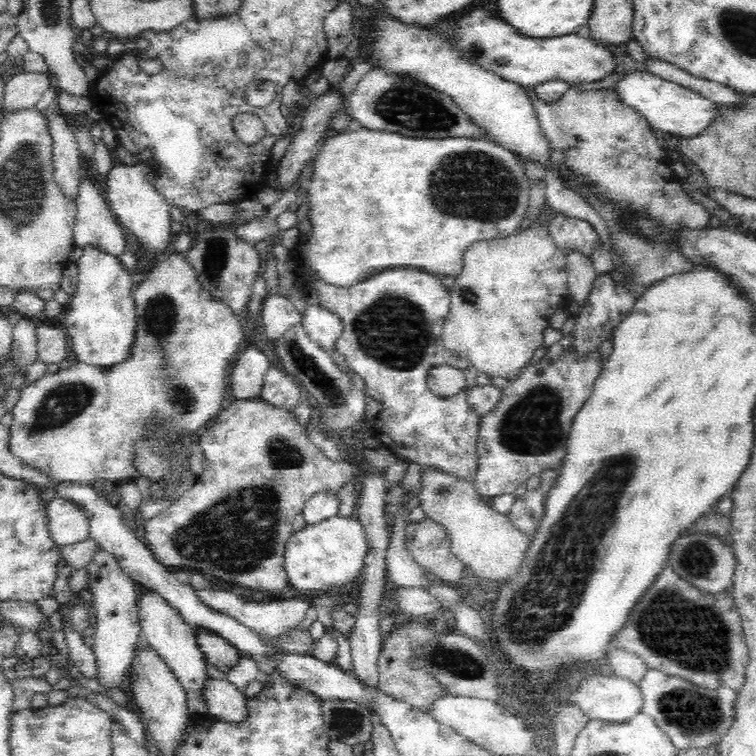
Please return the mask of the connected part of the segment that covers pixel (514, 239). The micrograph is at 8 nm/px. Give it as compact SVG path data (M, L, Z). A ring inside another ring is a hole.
M537 223L509 237L478 241L464 255L463 271L449 288L450 314L446 318L441 340L443 346L458 357L472 363L491 379L508 379L524 369L536 350L543 344L544 331L557 310L571 307L568 288L567 258L548 234L549 229Z

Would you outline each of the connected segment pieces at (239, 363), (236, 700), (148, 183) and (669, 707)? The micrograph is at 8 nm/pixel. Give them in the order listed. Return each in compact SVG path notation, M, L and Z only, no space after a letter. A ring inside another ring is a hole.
M253 345L244 346L242 354L234 364L230 393L232 401L261 396L268 372L271 370L268 356Z
M210 679L205 688L209 714L219 721L242 724L249 717L246 696L230 681Z
M146 156L138 164L126 165L120 162L120 164L112 166L106 173L108 192L105 199L123 228L132 237L138 238L138 242L142 242L139 252L145 253L148 260L145 267L148 268L151 259L158 256L160 252L164 252L170 244L172 233L170 226L177 214L173 207L166 202L163 194L153 185L153 181L148 179L147 173Z
M652 669L647 670L639 687L643 700L641 711L656 720L660 730L679 751L696 747L716 747L734 724L739 690L728 686L704 688L696 686L686 678Z

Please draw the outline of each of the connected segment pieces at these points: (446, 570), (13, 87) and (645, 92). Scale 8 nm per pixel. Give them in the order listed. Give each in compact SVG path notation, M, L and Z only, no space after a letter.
M428 517L420 522L411 522L405 528L405 543L414 560L432 578L452 586L460 583L465 573L465 566L452 552L448 531L439 522Z
M51 71L15 74L9 81L6 80L2 112L36 107L52 80L54 76Z
M648 71L625 72L610 89L616 93L621 104L630 106L635 112L640 113L660 135L669 133L686 138L696 136L716 118L718 112L716 104L711 100Z

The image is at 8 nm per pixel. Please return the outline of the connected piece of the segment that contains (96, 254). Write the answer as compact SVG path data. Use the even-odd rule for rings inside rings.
M86 244L75 263L78 268L77 288L69 299L70 310L61 317L78 361L104 367L124 362L131 354L139 318L132 292L131 271L118 256L104 252L95 244Z

